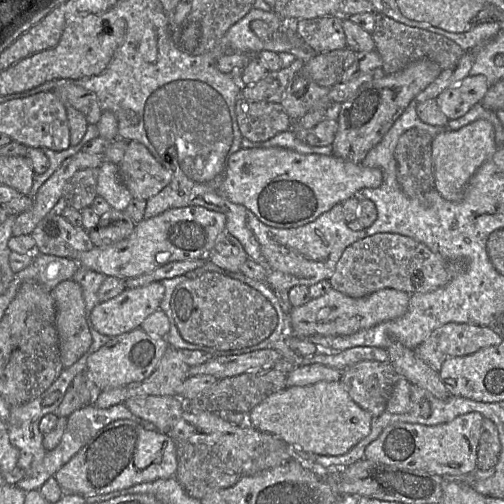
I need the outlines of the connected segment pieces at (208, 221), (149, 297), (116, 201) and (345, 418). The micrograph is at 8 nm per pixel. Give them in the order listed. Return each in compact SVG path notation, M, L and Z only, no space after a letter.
M200 206L173 208L136 223L135 229L126 239L101 247L94 246L91 250L81 253L75 261L80 267L106 277L127 279L152 272L171 262L207 257L225 231L226 217L220 212Z
M161 282L127 288L119 295L99 302L91 311L94 328L110 338L128 333L160 307L165 293Z
M105 161L98 168L97 196L104 198L112 209L124 211L131 200L131 193L124 185L117 164Z
M341 381L284 388L255 406L247 418L250 426L278 437L304 454L331 456L347 453L368 436L373 420L352 400Z

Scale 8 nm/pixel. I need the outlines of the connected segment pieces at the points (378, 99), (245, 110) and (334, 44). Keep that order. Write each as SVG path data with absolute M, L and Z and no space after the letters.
M421 59L404 69L363 84L355 94L341 104L338 129L331 144L333 155L342 160L360 164L401 116L409 103L431 84L442 72L434 61Z
M240 97L235 113L242 136L252 142L267 141L292 128L293 121L281 103L252 102Z
M327 15L296 22L297 34L317 54L347 47L342 15Z

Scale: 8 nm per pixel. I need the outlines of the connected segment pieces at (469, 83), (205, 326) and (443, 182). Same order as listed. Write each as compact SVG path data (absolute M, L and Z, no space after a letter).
M468 75L438 95L438 107L449 120L460 118L475 104L481 103L490 86L484 75Z
M214 272L204 273L179 284L171 297L171 312L185 341L217 350L259 344L277 326L277 312L262 293L239 280Z
M485 119L476 120L456 131L443 130L432 142L435 189L445 200L461 201L471 177L497 149L494 127Z

